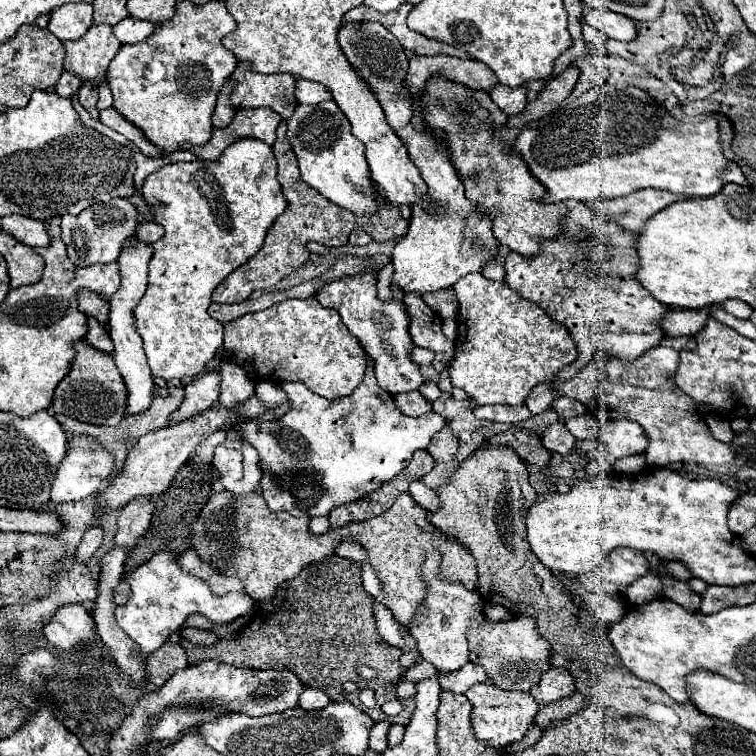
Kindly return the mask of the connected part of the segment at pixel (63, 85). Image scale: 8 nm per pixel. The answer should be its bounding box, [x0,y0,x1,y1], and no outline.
[55,71,81,97]

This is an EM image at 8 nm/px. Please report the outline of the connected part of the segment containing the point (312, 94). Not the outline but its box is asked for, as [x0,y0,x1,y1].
[295,79,333,105]

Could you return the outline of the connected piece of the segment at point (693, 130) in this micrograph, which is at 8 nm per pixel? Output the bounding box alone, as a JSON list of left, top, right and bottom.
[513,87,747,201]

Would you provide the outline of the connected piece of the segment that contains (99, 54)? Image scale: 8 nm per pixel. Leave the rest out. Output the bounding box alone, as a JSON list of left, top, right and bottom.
[63,25,121,67]

